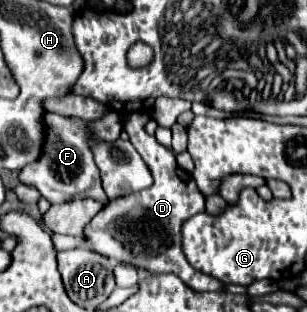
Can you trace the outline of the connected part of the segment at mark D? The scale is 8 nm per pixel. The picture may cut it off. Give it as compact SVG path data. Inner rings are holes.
M132 112L126 114L124 130L130 136L132 146L138 150L146 166L150 168L154 176L154 184L148 190L140 190L128 196L120 196L110 200L84 228L82 236L90 244L90 248L106 258L112 258L120 264L134 266L138 270L148 272L172 272L182 282L186 282L190 288L204 292L204 290L222 290L222 284L214 280L212 276L206 276L190 266L182 252L182 224L192 214L198 214L204 210L204 196L198 192L198 186L194 184L192 174L184 172L178 164L174 154L158 144L158 140L144 130L144 122L150 120L146 112ZM104 212L110 212L110 218L106 222Z

